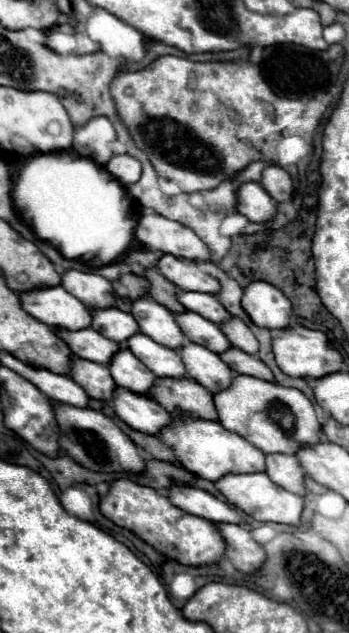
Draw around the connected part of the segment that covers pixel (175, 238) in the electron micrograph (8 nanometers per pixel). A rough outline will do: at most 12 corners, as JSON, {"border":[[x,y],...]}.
{"border":[[142,213],[136,239],[196,263],[212,261],[202,239],[178,221]]}

